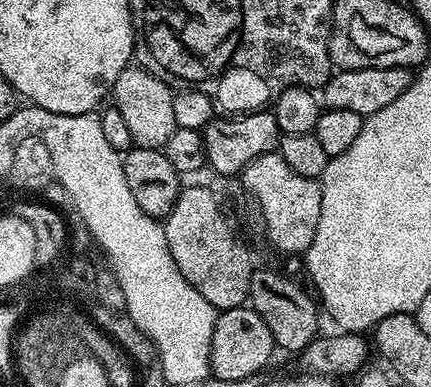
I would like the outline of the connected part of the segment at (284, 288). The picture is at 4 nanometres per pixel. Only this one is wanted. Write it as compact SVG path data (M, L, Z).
M259 267L251 275L247 299L250 308L255 309L257 315L261 315L261 319L265 319L265 327L269 327L276 346L280 350L288 349L295 355L321 333L319 329L321 309L316 298L311 293L310 295L297 282L290 281L285 274L278 273L275 269Z

